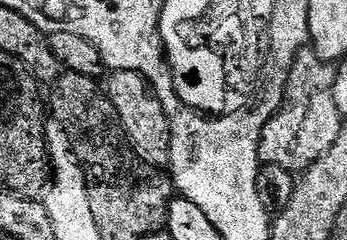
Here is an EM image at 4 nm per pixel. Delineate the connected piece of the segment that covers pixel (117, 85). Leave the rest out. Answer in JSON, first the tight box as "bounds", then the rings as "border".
{"bounds":[104,70,170,170],"border":[[[120,70],[119,72],[110,72],[108,78],[110,81],[105,81],[104,89],[120,116],[129,145],[133,149],[133,155],[143,164],[159,170],[165,169],[170,163],[170,126],[160,98],[156,98],[153,88],[139,72]]]}

